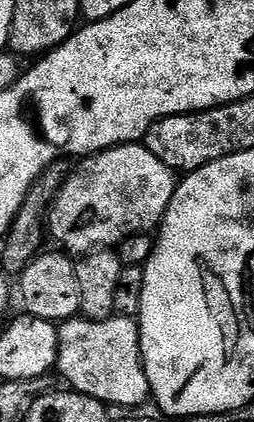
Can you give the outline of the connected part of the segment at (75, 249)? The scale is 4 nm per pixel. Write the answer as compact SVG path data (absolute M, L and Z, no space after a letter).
M142 143L103 149L100 153L83 158L57 191L56 199L48 211L47 232L50 237L52 233L53 239L60 244L57 246L69 255L87 255L102 249L112 249L119 246L123 237L155 230L163 221L164 212L170 207L170 199L177 184L173 170L168 169L166 163L158 159L158 155L150 155L150 151Z

